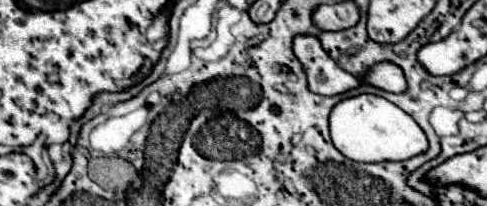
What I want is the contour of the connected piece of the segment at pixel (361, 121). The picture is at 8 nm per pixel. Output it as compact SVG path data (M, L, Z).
M359 95L337 103L331 111L329 123L333 145L351 161L405 161L425 153L429 147L423 129L413 121L413 117L399 107L393 107L387 99L377 99L377 95Z

